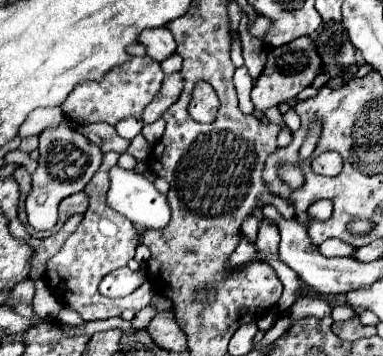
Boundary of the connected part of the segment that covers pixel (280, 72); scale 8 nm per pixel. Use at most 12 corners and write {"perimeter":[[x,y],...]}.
{"perimeter":[[308,37],[272,47],[252,103],[294,99],[320,73]]}

